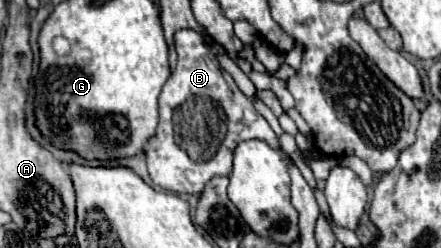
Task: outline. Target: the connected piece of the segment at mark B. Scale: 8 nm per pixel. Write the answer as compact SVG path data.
M180 29L174 41L178 65L160 93L160 123L156 135L144 145L144 153L156 185L172 193L200 193L210 179L228 177L232 153L240 141L264 139L272 147L280 147L280 143L266 119L220 67L216 55L196 31Z

